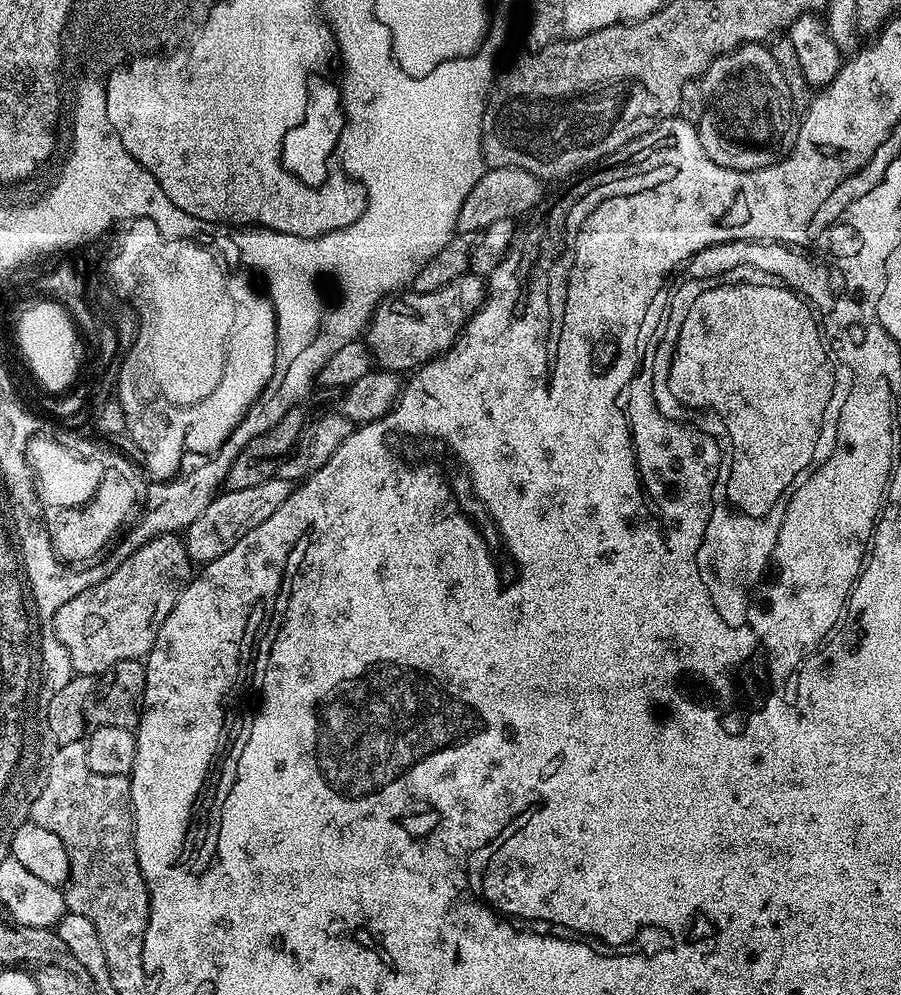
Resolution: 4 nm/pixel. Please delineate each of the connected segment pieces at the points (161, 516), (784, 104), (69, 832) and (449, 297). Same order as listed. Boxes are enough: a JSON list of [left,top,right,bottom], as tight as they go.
[[130,422,268,543],[698,42,798,172],[30,740,144,974],[367,274,486,374]]

